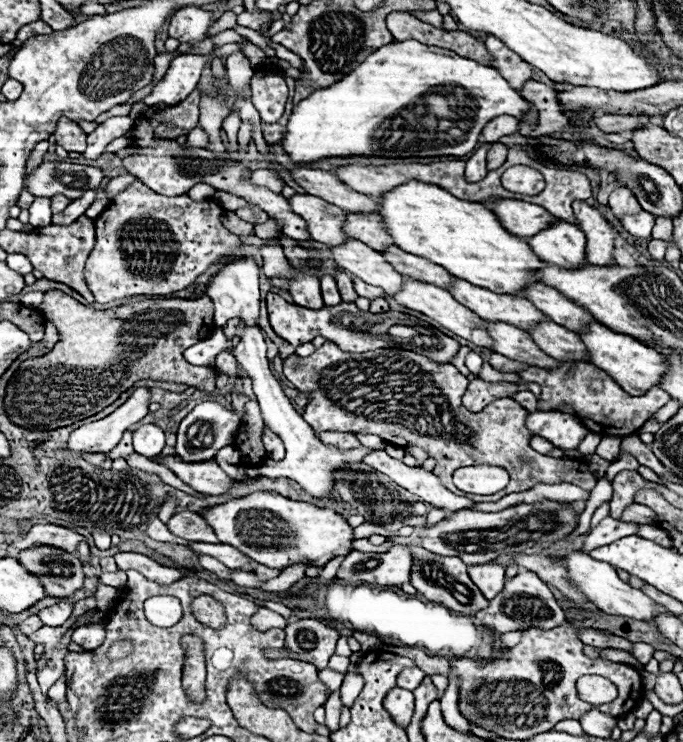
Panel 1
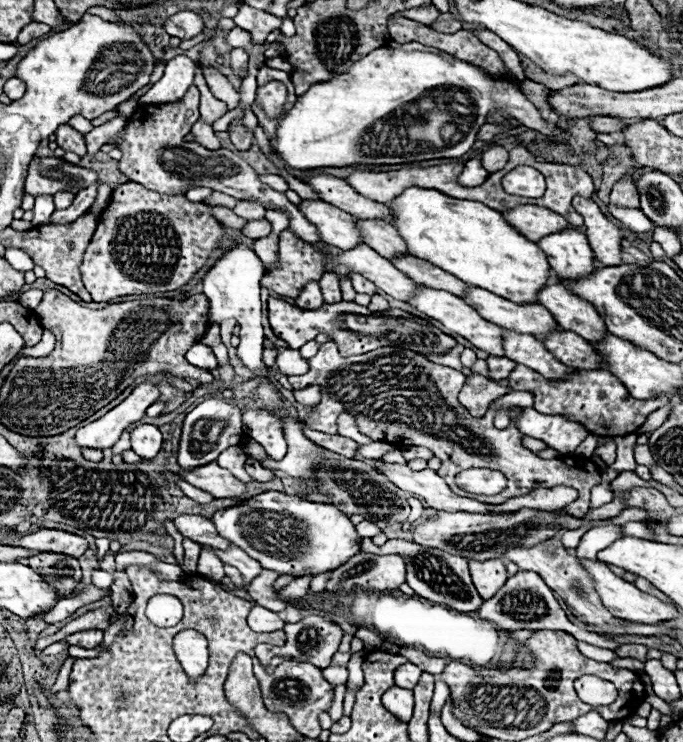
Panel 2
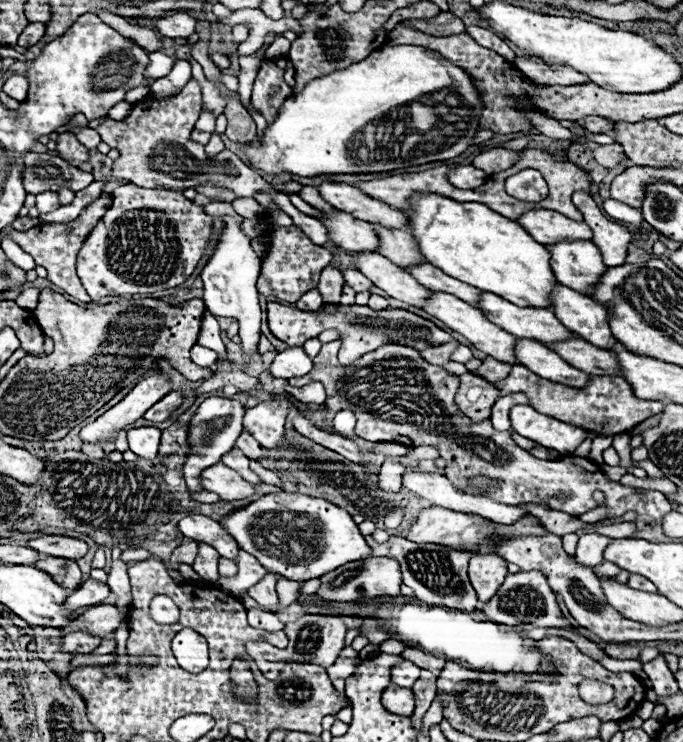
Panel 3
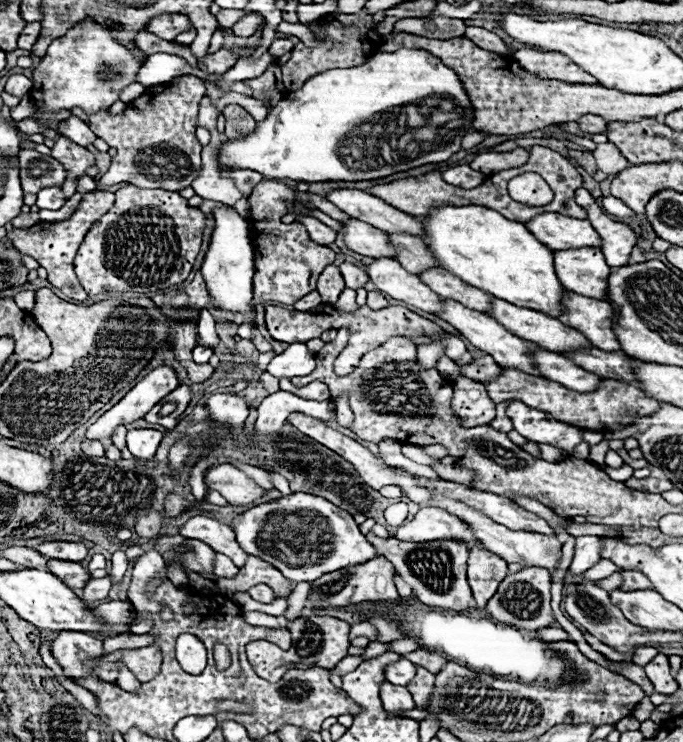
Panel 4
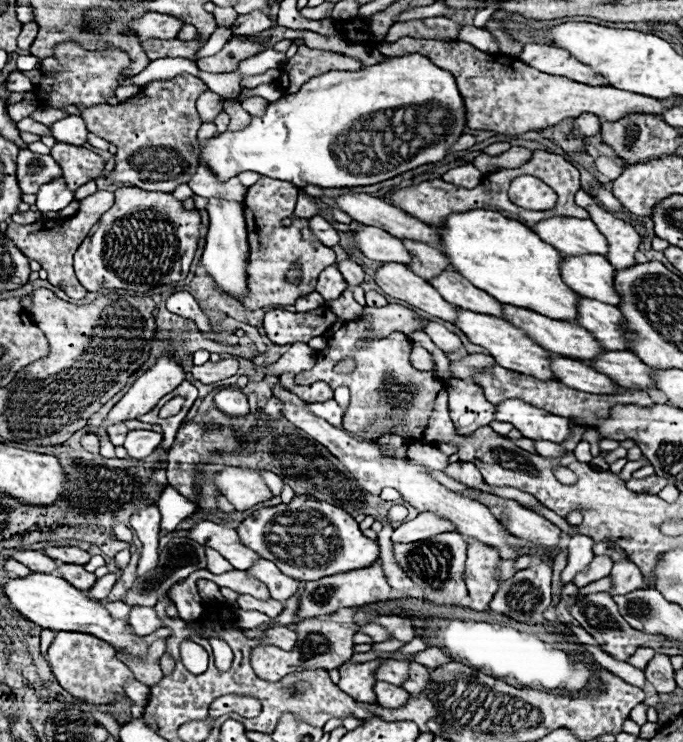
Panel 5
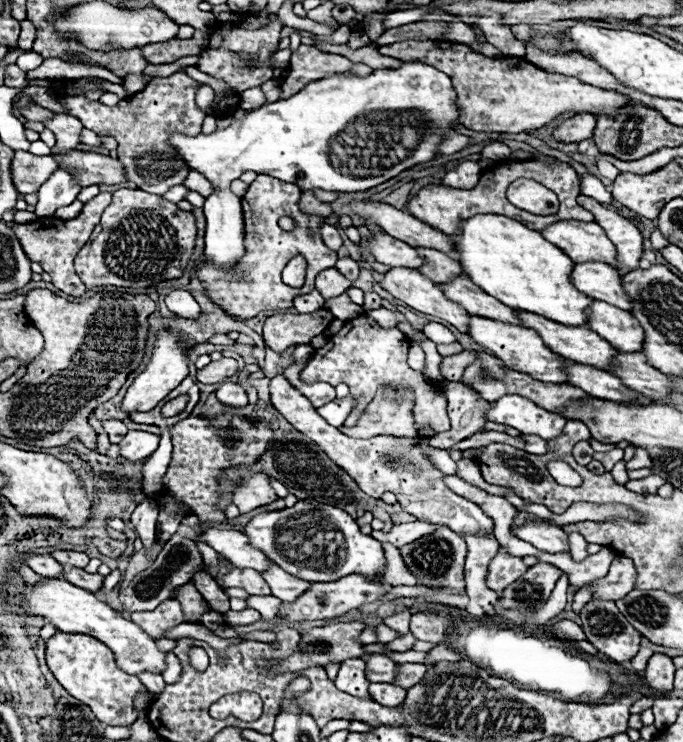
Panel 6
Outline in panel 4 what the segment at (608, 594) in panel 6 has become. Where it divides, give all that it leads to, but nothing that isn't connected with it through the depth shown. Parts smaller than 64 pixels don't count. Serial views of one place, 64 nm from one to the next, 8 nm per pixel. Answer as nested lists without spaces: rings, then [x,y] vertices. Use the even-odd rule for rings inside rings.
[[[620,570],[624,574],[624,582],[622,582],[622,590],[650,590],[652,584],[650,580],[646,580],[646,576],[642,576],[642,572],[626,572]]]

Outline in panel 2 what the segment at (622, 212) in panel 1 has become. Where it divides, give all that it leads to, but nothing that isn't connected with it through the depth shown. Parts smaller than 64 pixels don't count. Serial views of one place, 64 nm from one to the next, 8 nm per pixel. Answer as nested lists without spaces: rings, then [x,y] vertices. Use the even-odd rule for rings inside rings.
[[[626,174],[622,180],[618,180],[614,184],[612,194],[610,194],[610,202],[620,208],[640,208],[640,196],[630,180],[630,174]]]

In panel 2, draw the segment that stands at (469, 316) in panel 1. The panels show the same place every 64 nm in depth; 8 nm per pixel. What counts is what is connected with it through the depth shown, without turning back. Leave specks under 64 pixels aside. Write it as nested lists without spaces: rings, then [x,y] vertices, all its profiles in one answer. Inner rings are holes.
[[[418,286],[412,294],[412,298],[408,300],[410,306],[414,306],[416,310],[424,312],[426,316],[442,322],[448,330],[460,334],[462,338],[466,338],[468,342],[472,342],[476,348],[480,350],[486,350],[488,354],[492,356],[504,356],[502,352],[502,332],[496,324],[484,320],[474,308],[470,308],[468,304],[464,304],[458,296],[450,294],[450,292],[444,292],[444,290],[434,290],[434,288],[428,288],[428,286]]]

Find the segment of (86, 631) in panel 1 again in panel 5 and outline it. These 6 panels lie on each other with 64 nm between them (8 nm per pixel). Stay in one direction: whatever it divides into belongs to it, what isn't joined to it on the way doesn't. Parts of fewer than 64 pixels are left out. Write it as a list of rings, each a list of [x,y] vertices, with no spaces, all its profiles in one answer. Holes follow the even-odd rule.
[[[58,632],[54,642],[50,644],[48,662],[64,690],[68,690],[74,698],[96,704],[106,714],[110,700],[114,700],[116,694],[124,694],[122,684],[132,678],[130,668],[116,660],[116,650],[110,644],[82,632]]]

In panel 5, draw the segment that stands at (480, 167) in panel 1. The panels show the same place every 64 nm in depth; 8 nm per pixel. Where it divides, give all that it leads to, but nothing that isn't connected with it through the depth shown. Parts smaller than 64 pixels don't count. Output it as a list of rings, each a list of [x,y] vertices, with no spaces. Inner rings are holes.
[[[464,164],[464,166],[458,166],[458,168],[452,168],[448,170],[446,174],[442,174],[442,180],[450,182],[450,184],[458,184],[462,188],[474,188],[482,182],[482,172],[478,172],[472,164]]]

